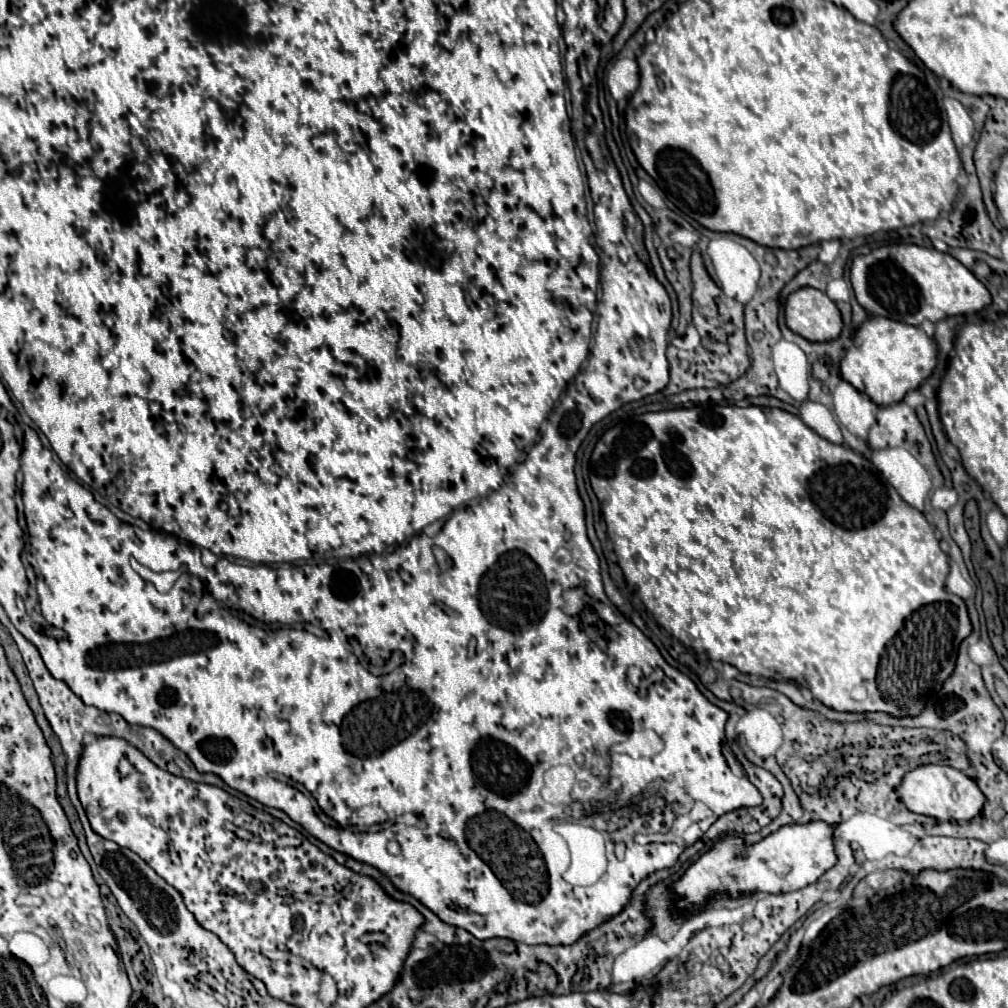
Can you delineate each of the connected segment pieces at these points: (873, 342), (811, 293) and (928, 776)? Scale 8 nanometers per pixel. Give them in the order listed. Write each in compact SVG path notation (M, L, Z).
M869 317L863 321L853 337L853 345L841 359L841 377L857 391L869 395L877 405L891 405L905 397L907 391L917 389L937 365L937 345L923 329L893 321L887 317Z
M801 287L785 301L787 327L809 341L831 341L843 329L837 305L819 289Z
M919 765L907 771L897 791L909 811L929 815L939 821L971 821L975 815L981 813L985 803L985 795L977 787L977 783L965 773L947 765Z

